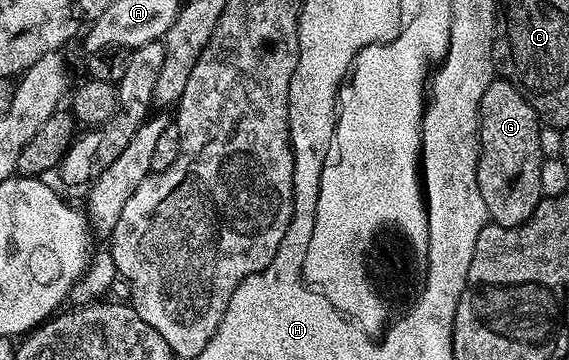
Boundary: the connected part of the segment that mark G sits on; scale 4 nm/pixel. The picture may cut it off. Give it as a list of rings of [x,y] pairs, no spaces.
[[[492,78],[485,89],[479,106],[479,160],[477,161],[477,185],[481,189],[481,201],[485,201],[490,222],[502,227],[520,227],[537,209],[543,191],[543,143],[539,140],[541,120],[529,105],[519,88],[508,79]]]

